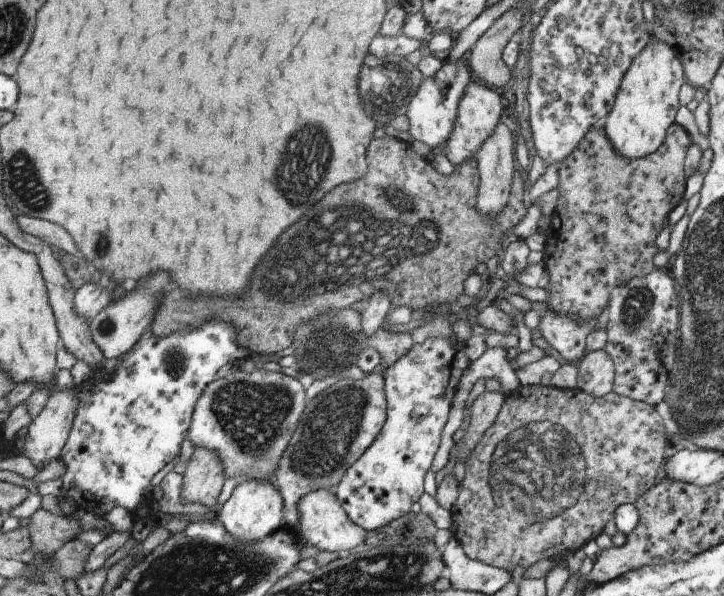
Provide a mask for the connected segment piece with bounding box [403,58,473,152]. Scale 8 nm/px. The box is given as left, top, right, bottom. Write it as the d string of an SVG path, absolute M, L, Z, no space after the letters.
M459 58L453 64L443 62L443 68L439 68L439 72L433 74L431 78L425 78L419 84L417 92L413 94L413 98L409 100L407 110L403 112L409 120L409 134L415 140L425 142L431 148L431 152L441 152L441 146L449 140L453 132L457 104L461 102L461 96L465 94L465 86L469 84L471 78L473 76L467 68L467 58Z

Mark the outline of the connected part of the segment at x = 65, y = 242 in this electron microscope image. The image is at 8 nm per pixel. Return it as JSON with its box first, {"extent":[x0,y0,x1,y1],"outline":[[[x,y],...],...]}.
{"extent":[19,216,79,256],"outline":[[[21,216],[19,218],[21,222],[21,228],[29,234],[35,234],[37,238],[43,238],[45,242],[49,242],[51,246],[55,246],[57,250],[61,252],[67,252],[69,256],[77,254],[79,248],[77,248],[77,242],[73,240],[73,236],[59,224],[51,224],[47,220],[35,220],[35,218],[29,218],[29,216]]]}

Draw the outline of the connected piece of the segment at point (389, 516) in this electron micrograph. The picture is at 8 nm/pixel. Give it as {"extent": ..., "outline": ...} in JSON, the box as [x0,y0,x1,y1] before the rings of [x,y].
{"extent":[335,338,469,532],"outline":[[[427,338],[421,344],[413,344],[405,356],[393,362],[389,368],[381,370],[385,380],[385,398],[389,398],[389,422],[385,422],[385,430],[381,430],[381,438],[369,446],[369,454],[359,458],[357,464],[345,474],[345,480],[335,488],[335,494],[343,502],[345,510],[365,532],[379,530],[389,522],[397,520],[399,514],[409,512],[411,504],[423,492],[423,474],[429,470],[433,454],[439,448],[439,434],[443,426],[447,426],[447,418],[451,412],[453,396],[461,376],[465,374],[469,360],[463,354],[465,344],[447,340],[447,338]]]}

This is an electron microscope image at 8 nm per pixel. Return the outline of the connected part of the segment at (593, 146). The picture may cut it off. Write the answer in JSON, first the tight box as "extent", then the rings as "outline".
{"extent":[543,122,691,320],"outline":[[[673,122],[669,126],[663,144],[649,156],[627,160],[617,154],[603,128],[591,128],[577,148],[561,160],[557,166],[559,172],[559,198],[555,212],[549,220],[549,236],[545,236],[543,262],[549,274],[549,300],[547,310],[557,312],[559,316],[571,316],[573,320],[591,320],[599,318],[601,310],[609,304],[609,298],[615,294],[623,280],[643,278],[653,272],[653,256],[661,250],[655,248],[655,238],[663,230],[671,210],[683,202],[687,176],[683,174],[685,152],[691,146],[689,134]]]}

